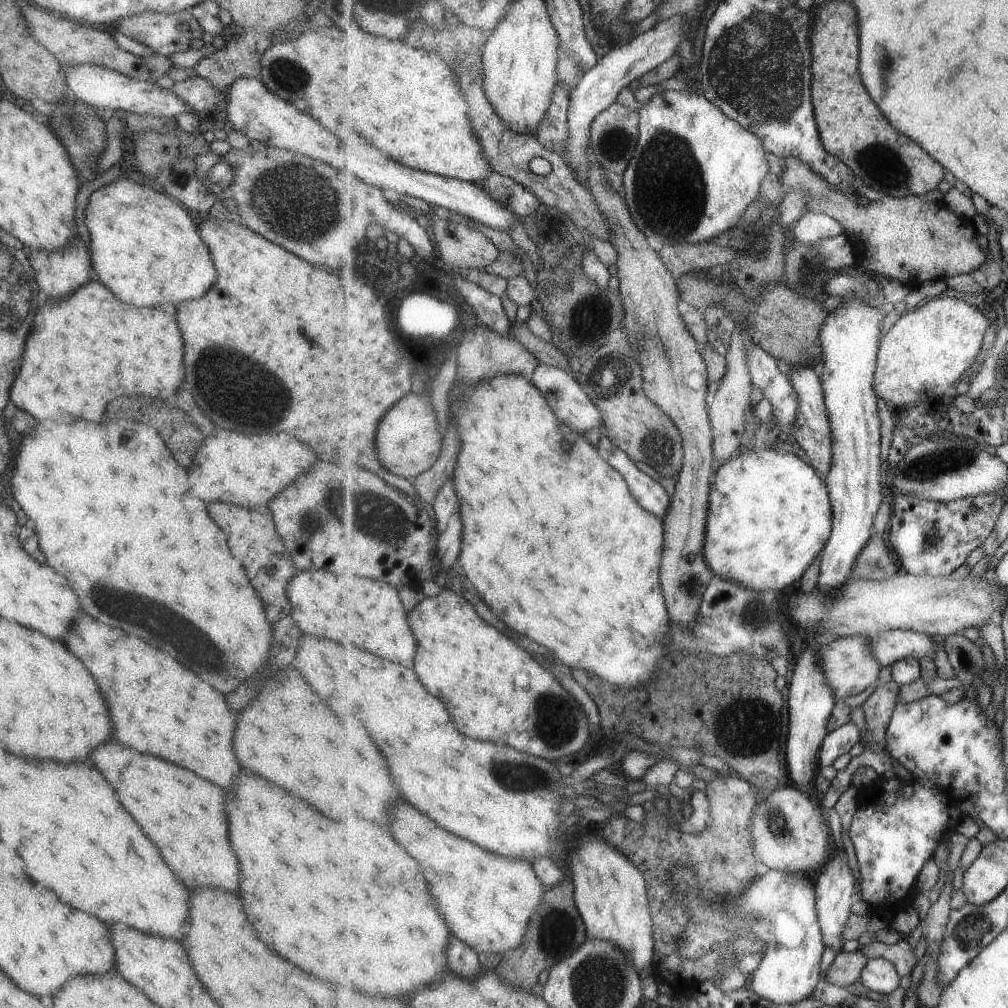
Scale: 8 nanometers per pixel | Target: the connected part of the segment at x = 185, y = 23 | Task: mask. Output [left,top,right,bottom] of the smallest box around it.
[114,9,203,57]

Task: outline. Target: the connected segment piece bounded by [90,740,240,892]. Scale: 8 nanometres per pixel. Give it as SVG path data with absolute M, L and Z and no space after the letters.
M116 740L100 744L90 754L94 766L116 790L120 804L140 824L142 832L160 848L168 868L188 888L216 886L238 892L240 866L228 842L228 818L224 814L224 792L186 768L140 754Z

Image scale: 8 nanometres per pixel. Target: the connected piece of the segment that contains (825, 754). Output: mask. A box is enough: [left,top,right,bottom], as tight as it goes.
[819,723,862,767]

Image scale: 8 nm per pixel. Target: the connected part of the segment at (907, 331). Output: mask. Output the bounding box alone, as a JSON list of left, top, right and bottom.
[875,297,990,406]

